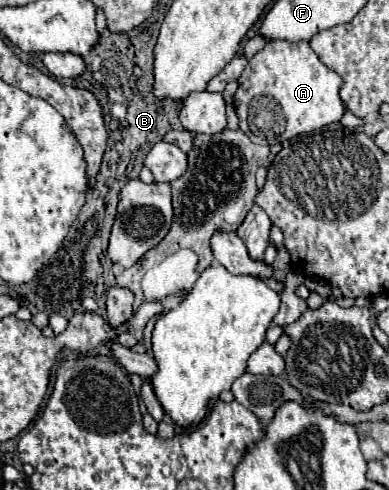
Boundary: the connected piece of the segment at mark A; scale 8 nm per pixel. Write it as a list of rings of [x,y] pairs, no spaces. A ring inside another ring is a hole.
[[[272,39],[248,61],[248,67],[238,79],[234,107],[240,129],[258,145],[276,145],[324,125],[338,123],[346,113],[346,105],[340,99],[342,85],[344,79],[318,59],[308,41],[290,43]]]

